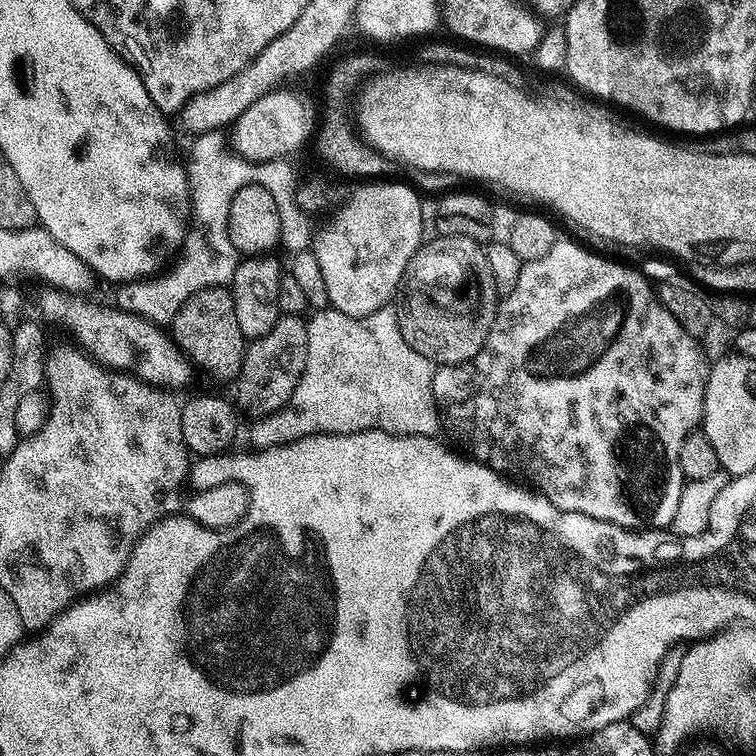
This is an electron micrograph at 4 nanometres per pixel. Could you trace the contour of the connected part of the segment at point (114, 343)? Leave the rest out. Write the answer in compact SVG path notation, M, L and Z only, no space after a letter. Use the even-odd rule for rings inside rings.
M45 287L40 296L40 312L52 324L65 328L73 336L75 343L98 364L111 368L113 372L127 372L154 384L157 388L177 390L192 380L194 365L182 349L171 339L169 333L159 324L152 324L146 318L135 316L133 312L123 312L115 306L107 308L95 304L83 295L69 295L59 288Z

